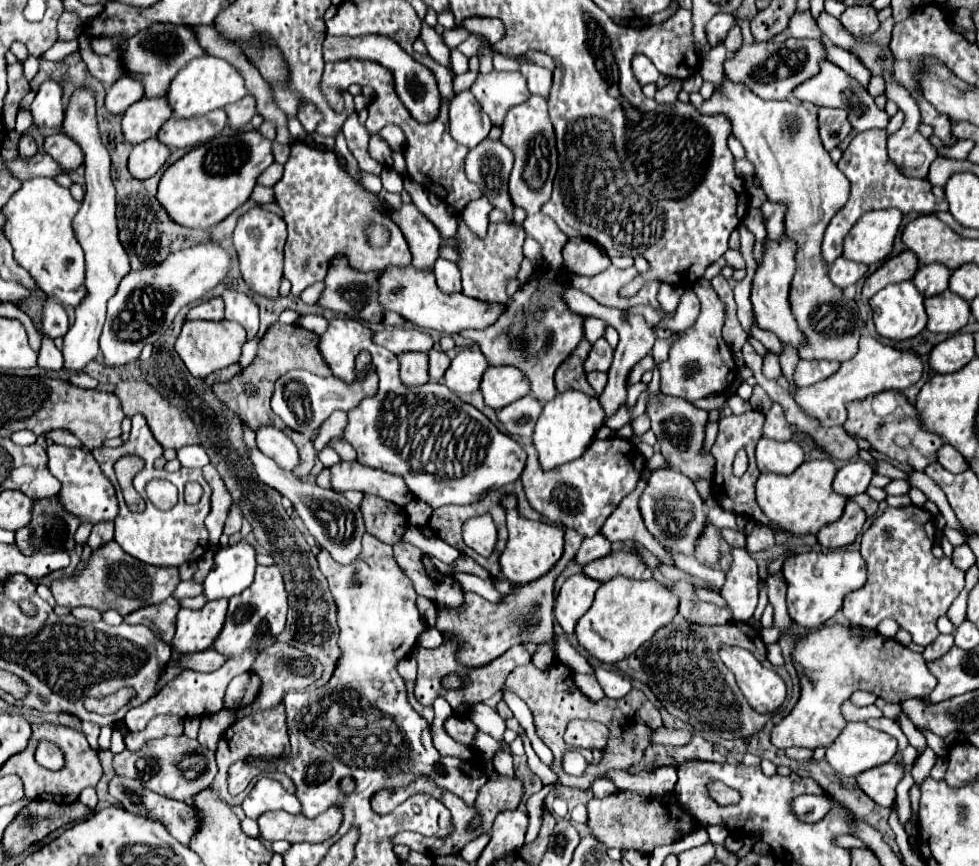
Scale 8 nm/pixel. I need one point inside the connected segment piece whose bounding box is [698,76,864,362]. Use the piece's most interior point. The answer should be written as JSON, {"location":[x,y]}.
{"location":[782,141]}

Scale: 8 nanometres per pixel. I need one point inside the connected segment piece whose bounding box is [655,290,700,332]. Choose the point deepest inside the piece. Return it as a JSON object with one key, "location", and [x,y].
{"location":[688,309]}

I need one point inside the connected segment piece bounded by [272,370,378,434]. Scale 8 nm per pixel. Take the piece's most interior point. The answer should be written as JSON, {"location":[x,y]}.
{"location":[302,399]}

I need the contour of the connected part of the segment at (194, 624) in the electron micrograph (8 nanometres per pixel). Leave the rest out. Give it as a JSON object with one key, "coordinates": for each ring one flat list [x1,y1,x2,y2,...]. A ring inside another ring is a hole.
{"coordinates":[[228,600,208,602,202,610,180,610,176,618,176,634,172,640,174,652,200,652,212,648,220,626,224,624]]}

